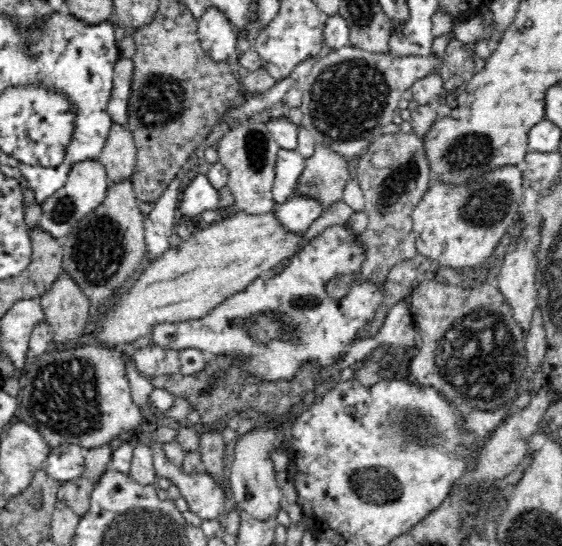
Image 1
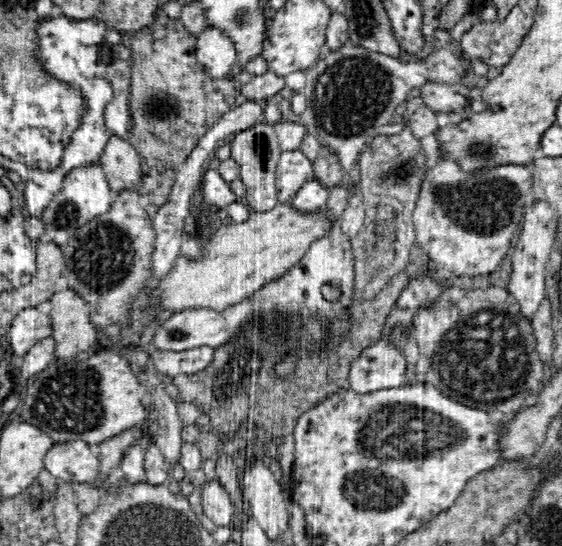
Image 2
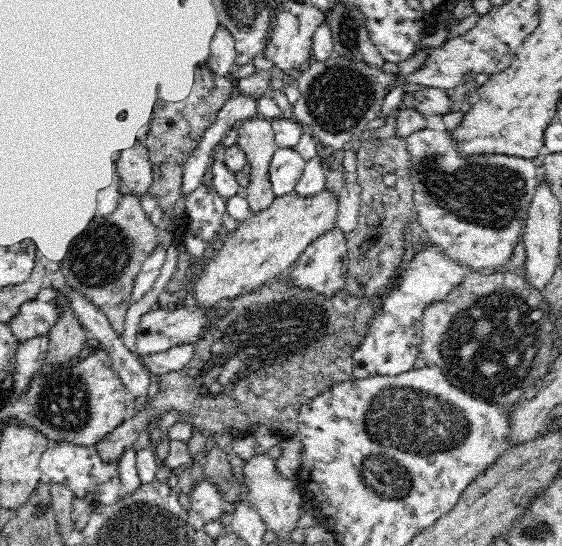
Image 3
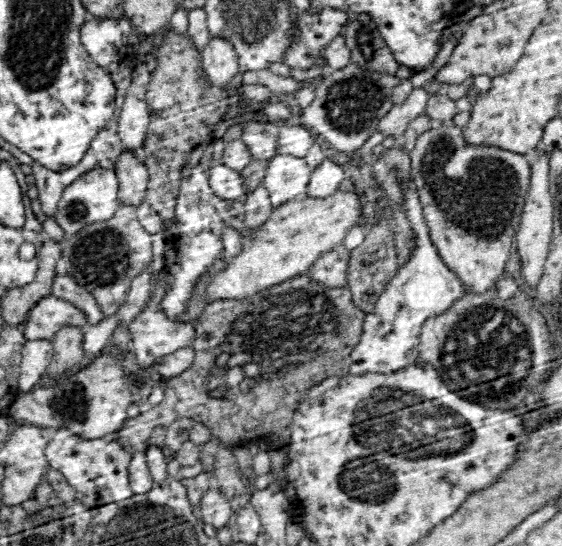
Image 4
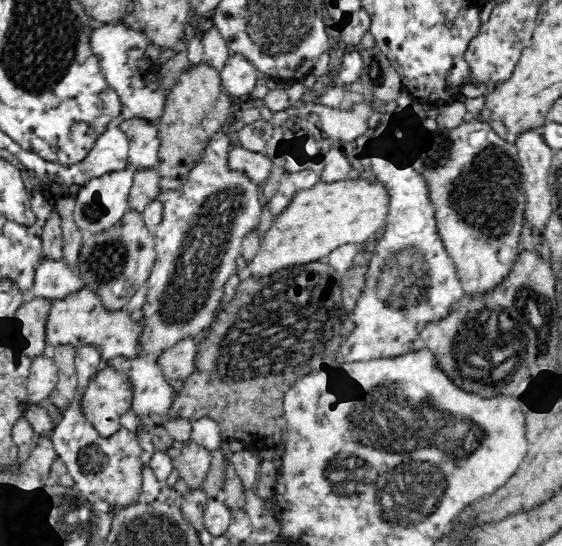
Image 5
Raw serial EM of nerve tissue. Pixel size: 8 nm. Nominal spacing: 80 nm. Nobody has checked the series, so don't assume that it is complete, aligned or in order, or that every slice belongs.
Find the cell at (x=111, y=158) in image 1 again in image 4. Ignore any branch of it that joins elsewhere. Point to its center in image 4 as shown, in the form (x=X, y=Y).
(x=131, y=174)

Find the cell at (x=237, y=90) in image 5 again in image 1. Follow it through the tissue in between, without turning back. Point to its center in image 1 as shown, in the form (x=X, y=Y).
(x=218, y=36)

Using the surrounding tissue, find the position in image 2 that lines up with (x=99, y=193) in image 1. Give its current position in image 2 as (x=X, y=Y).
(x=98, y=196)

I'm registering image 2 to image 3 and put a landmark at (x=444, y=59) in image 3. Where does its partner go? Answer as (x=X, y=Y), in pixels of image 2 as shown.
(x=456, y=58)

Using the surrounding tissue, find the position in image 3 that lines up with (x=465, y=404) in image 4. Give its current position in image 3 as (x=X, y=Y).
(x=470, y=397)

